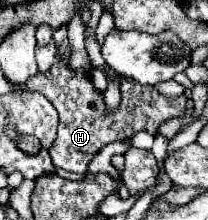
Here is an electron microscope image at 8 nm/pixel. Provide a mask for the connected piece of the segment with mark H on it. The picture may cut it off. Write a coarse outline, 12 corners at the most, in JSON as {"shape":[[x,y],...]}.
{"shape":[[69,40],[53,66],[21,84],[59,112],[55,166],[85,174],[103,146],[155,136],[185,96],[123,78],[107,110]]}

